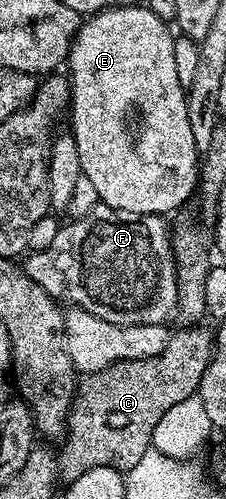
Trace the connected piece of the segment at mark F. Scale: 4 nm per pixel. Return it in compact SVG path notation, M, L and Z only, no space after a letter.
M99 204L92 208L92 212L88 212L88 216L76 218L59 225L56 232L56 240L52 240L52 244L48 244L48 248L35 250L29 256L31 258L24 262L26 275L40 288L44 288L44 292L48 292L50 297L55 300L61 300L63 303L70 302L66 304L69 304L71 307L90 312L92 316L100 316L100 320L108 320L108 324L116 324L117 326L156 324L160 326L169 323L169 318L172 318L172 315L178 309L178 273L174 263L172 230L168 225L167 219L157 214L125 214L119 210L113 210L111 206Z

